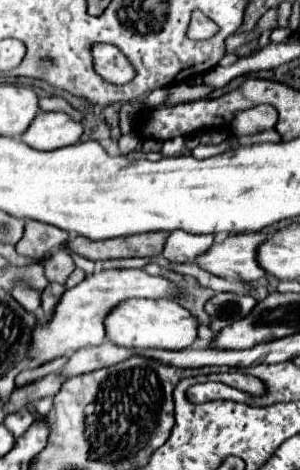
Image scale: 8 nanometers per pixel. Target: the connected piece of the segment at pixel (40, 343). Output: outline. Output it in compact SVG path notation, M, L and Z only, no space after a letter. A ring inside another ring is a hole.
M110 269L110 271L96 271L88 275L82 283L72 289L66 289L62 299L58 301L52 317L48 321L38 321L32 329L32 341L28 347L28 359L32 367L44 365L64 355L72 355L76 349L100 345L104 341L104 317L106 313L116 307L120 301L132 297L172 297L176 295L176 285L170 283L166 277L152 277L142 269Z

